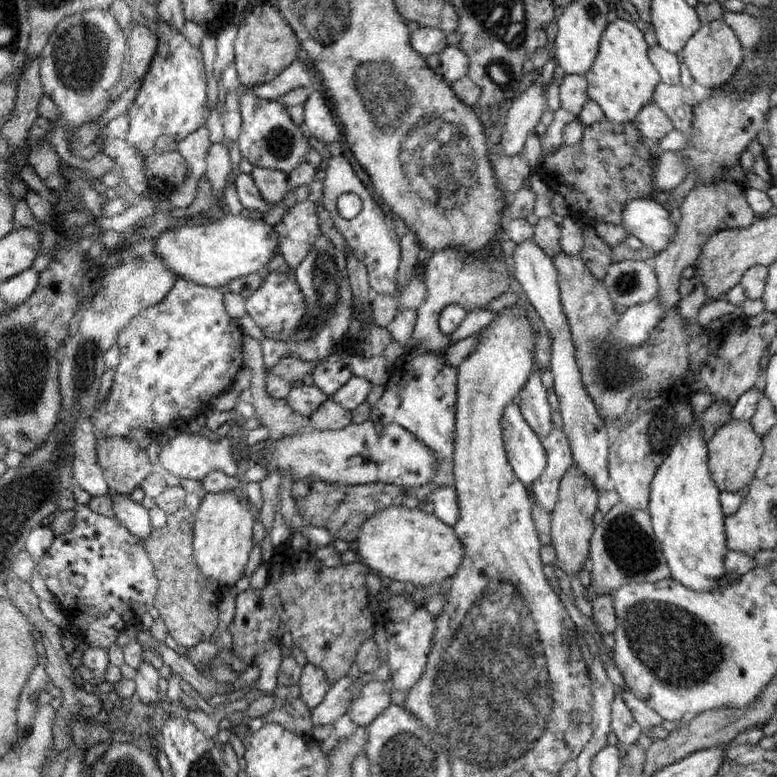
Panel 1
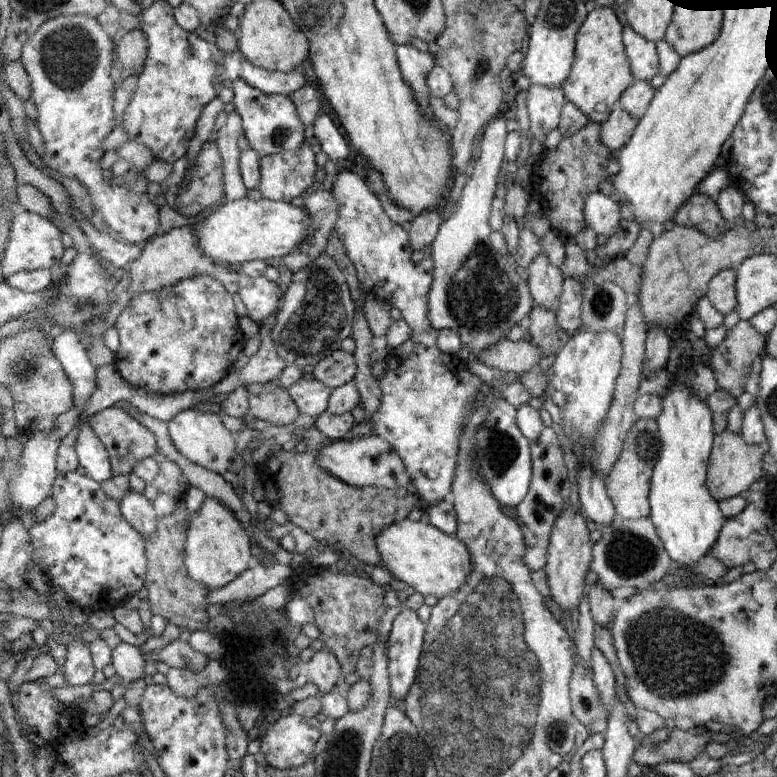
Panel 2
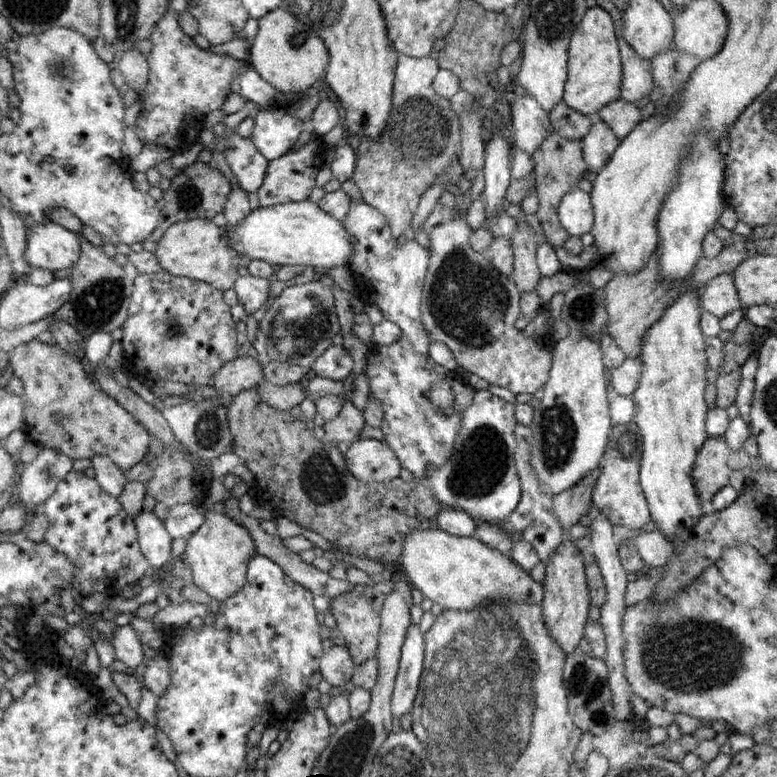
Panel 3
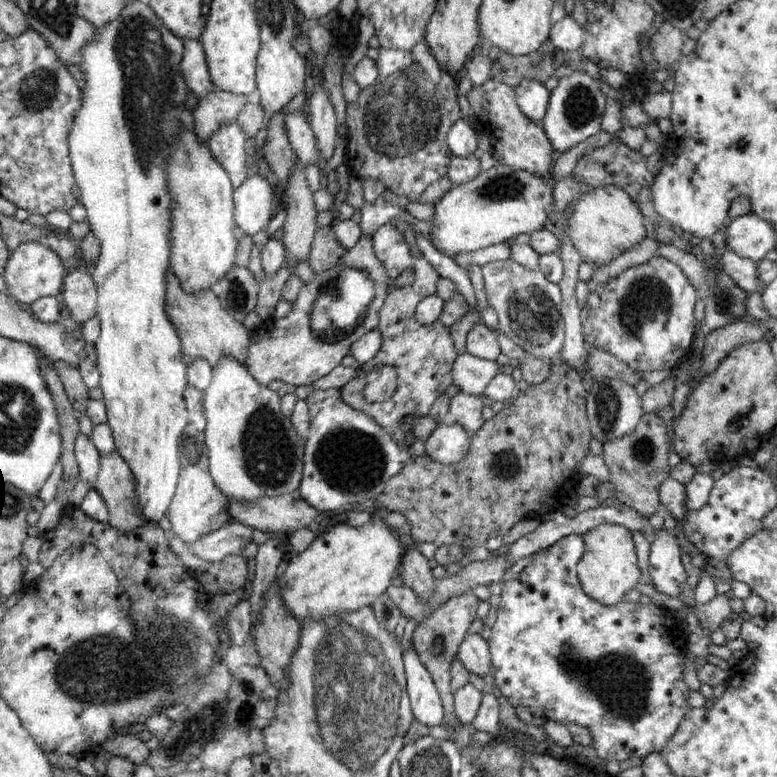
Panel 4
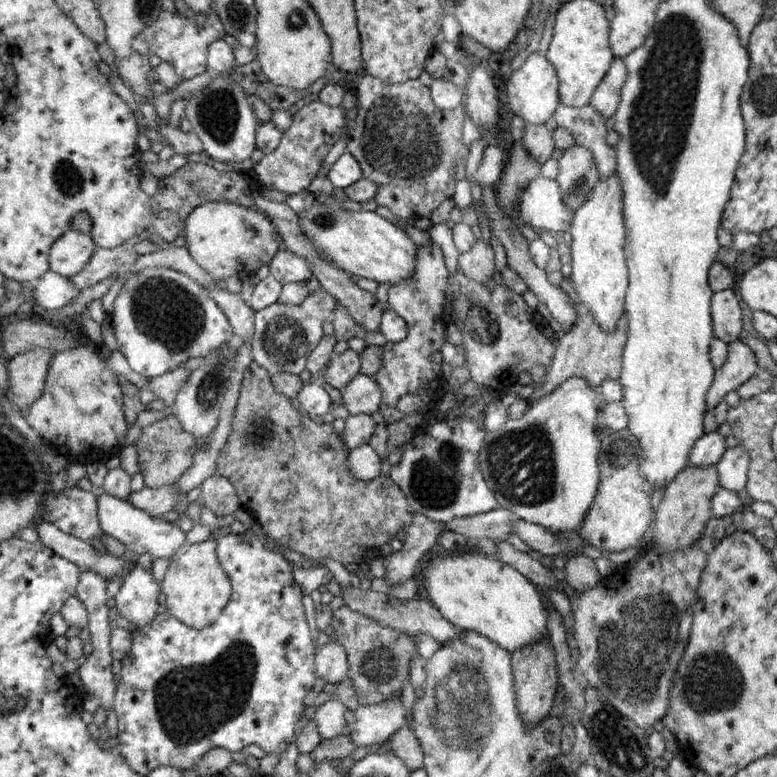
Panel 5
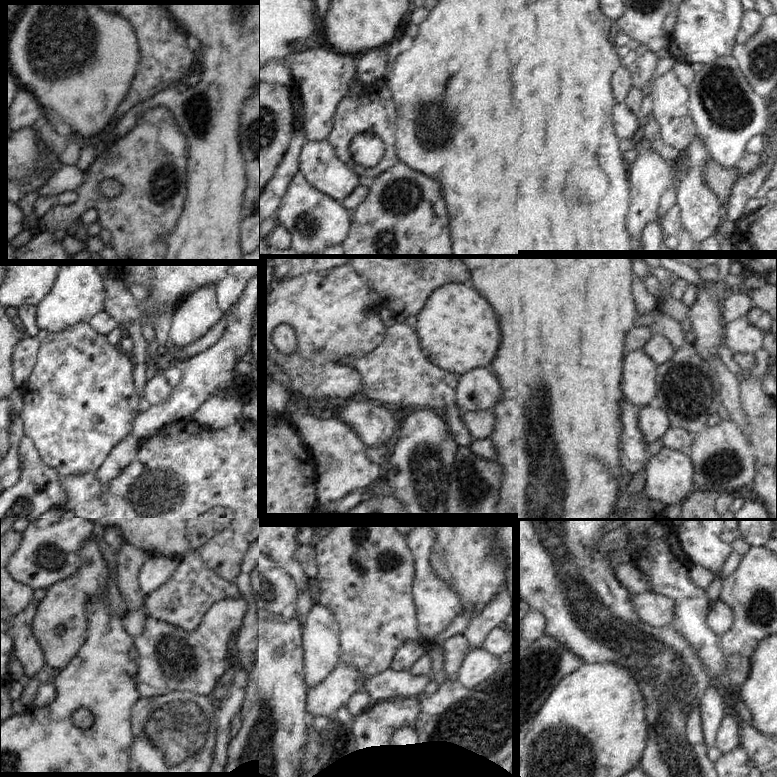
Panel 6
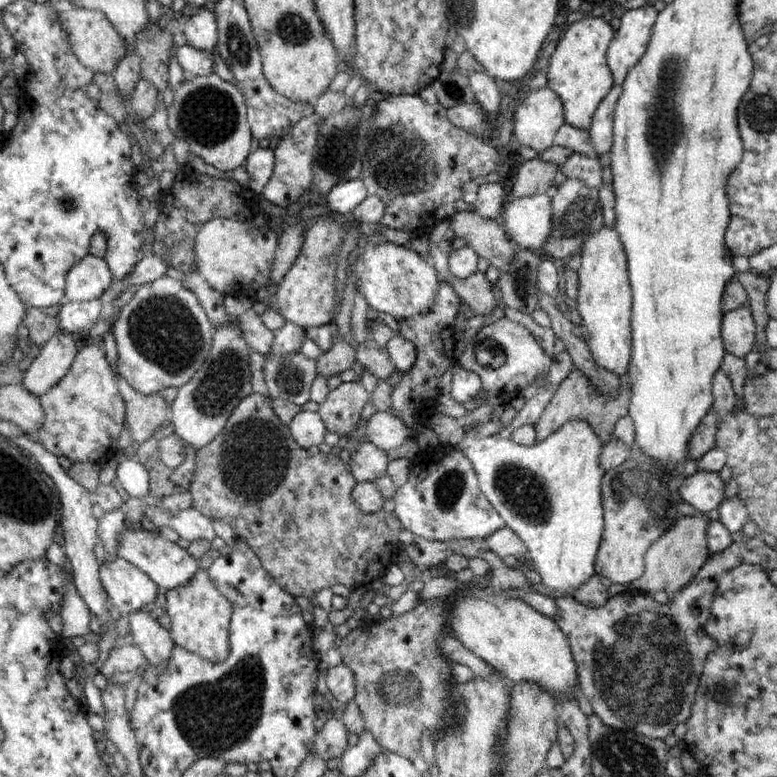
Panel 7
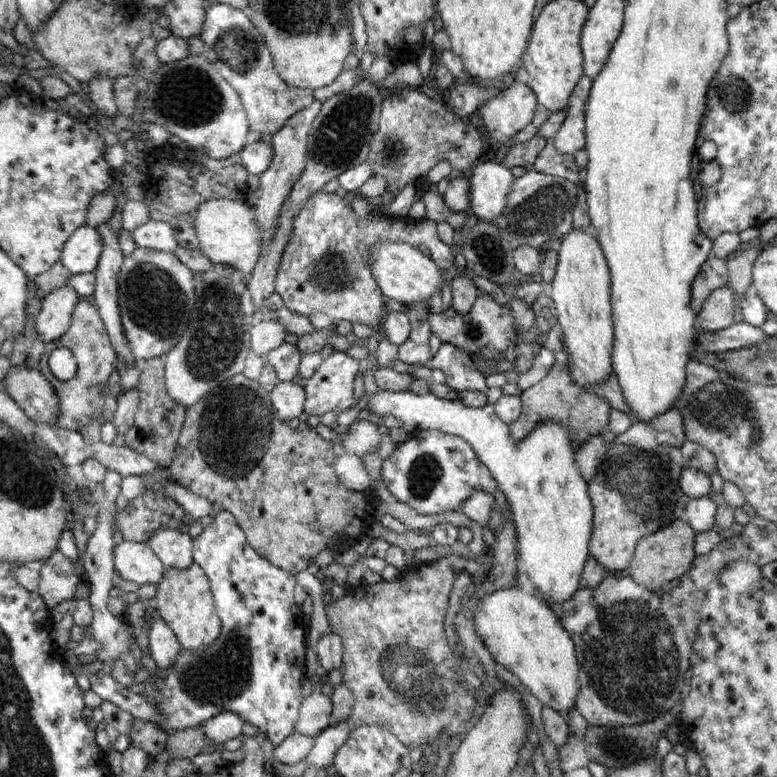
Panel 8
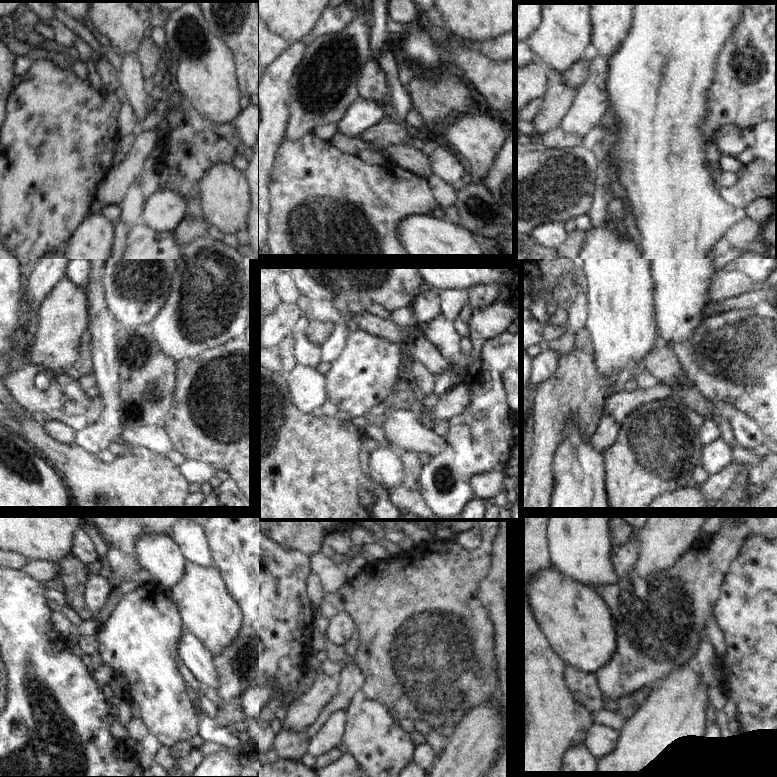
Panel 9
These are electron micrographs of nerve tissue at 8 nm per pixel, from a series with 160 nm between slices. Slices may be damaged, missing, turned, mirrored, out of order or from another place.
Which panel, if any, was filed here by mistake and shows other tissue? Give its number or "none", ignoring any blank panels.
6

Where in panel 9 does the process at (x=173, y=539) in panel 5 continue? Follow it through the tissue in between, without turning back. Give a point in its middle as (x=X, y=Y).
(x=190, y=537)

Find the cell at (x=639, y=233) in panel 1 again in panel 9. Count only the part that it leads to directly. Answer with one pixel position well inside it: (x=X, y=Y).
(x=477, y=137)

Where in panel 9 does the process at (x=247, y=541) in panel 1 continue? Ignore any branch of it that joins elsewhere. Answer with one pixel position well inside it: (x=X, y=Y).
(x=209, y=610)

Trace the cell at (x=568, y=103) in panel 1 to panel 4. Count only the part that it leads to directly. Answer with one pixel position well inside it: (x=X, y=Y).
(x=299, y=135)

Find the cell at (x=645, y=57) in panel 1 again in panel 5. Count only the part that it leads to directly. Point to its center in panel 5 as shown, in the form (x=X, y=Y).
(x=580, y=51)

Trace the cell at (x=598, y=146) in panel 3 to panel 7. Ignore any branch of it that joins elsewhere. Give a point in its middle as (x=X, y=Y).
(x=577, y=210)

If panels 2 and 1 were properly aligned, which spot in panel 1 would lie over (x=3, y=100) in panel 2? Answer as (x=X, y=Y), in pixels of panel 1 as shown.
(x=11, y=103)

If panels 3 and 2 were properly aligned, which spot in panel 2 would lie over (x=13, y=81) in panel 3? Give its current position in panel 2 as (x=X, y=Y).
(x=16, y=69)

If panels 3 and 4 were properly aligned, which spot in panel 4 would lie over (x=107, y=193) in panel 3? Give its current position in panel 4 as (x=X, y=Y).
(x=702, y=172)

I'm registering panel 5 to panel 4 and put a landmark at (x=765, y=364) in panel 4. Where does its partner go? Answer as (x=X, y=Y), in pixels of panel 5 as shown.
(x=46, y=375)

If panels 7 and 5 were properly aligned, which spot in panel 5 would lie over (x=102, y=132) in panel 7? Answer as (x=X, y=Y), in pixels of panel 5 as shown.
(x=94, y=112)

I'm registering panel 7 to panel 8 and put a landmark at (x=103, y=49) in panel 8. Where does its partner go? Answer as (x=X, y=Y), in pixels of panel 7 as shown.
(x=127, y=56)

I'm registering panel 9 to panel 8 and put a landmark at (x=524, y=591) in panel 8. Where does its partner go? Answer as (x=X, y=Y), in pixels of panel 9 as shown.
(x=556, y=551)

